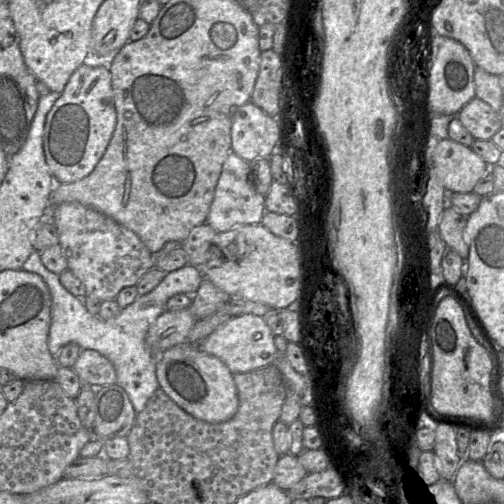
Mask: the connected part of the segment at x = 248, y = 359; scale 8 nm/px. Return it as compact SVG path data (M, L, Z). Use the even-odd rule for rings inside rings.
M244 314L232 317L216 329L202 342L201 349L219 358L233 374L246 373L276 362L278 350L274 343L274 337L262 316Z

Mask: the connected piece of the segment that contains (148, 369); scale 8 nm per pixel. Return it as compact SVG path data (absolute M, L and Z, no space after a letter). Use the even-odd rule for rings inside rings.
M38 251L31 253L22 270L38 274L49 288L52 303L48 348L51 355L56 357L62 347L72 342L78 344L82 350L98 351L113 364L117 375L116 384L128 393L136 413L142 412L149 399L160 388L156 376L157 357L146 342L148 330L161 314L168 311L167 302L172 296L180 293L194 295L198 291L204 280L201 269L186 265L166 273L163 281L152 292L139 295L132 304L123 308L118 316L109 320L91 315L84 302L61 284L59 275L45 267Z

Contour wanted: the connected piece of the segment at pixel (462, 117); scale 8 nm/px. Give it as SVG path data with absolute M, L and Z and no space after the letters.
M478 97L469 101L459 111L457 118L474 139L490 140L502 128L499 113Z

